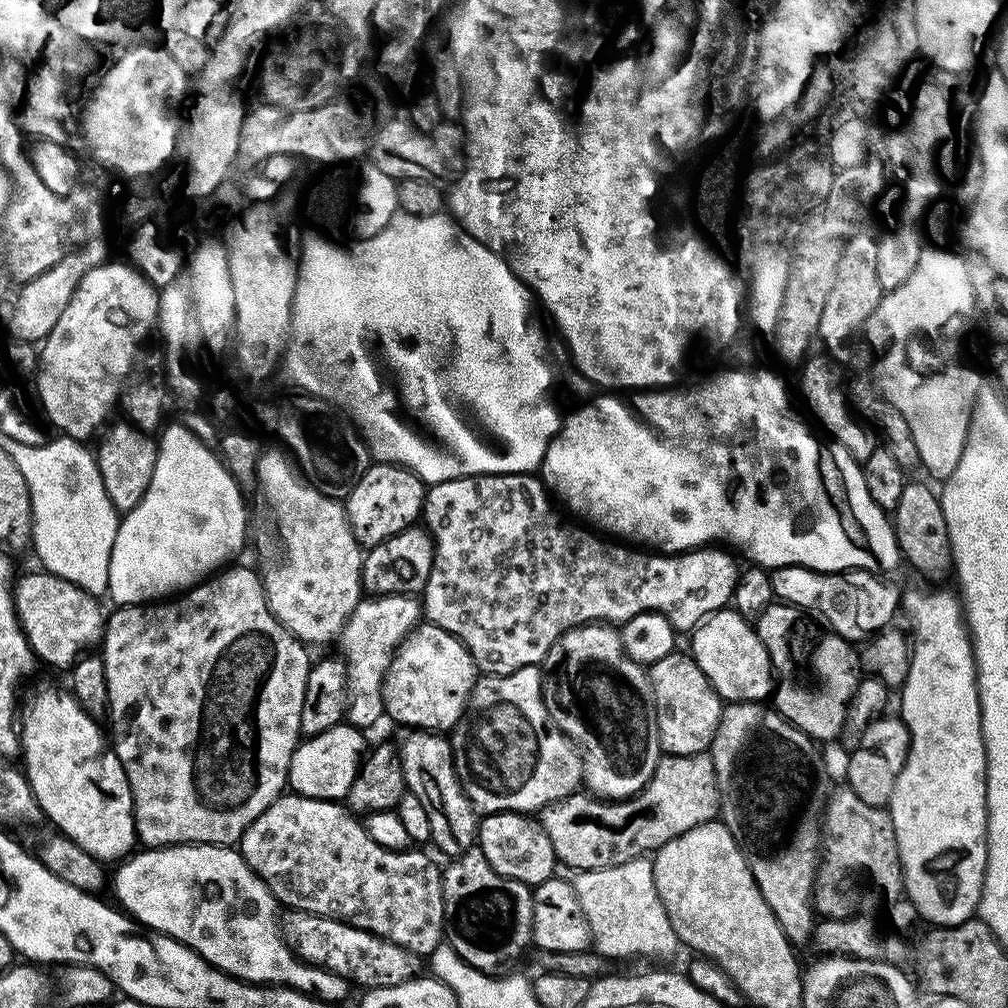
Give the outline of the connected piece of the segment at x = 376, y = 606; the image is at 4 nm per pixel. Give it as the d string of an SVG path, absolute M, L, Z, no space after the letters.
M408 594L361 599L340 631L339 655L343 659L344 671L348 676L346 720L353 728L368 730L371 724L379 722L380 716L382 720L385 715L382 698L384 675L397 648L422 616L421 605L417 601L415 604L412 599Z

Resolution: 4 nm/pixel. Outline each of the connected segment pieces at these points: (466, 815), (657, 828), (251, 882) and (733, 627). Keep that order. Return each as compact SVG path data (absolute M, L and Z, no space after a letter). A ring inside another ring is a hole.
M412 730L407 734L409 736L398 744L407 791L414 793L426 809L426 818L430 818L431 843L437 844L445 852L445 857L461 856L477 843L478 813L464 792L457 761L456 764L452 761L452 748L447 740L449 737L427 730Z
M699 752L685 756L664 754L661 757L661 760L655 761L656 769L654 774L648 777L648 784L628 799L607 802L590 794L583 794L584 796L573 794L540 809L538 823L546 830L546 838L550 838L554 854L560 864L581 872L622 866L622 862L647 857L666 842L694 830L700 824L710 824L717 819L720 810L720 791L711 755L708 752Z
M178 844L140 851L129 855L116 872L116 896L120 899L119 907L131 916L137 925L148 926L152 928L151 931L169 936L180 944L194 949L206 963L214 965L218 971L224 972L227 976L235 976L237 980L247 980L250 984L275 984L298 988L301 992L307 992L319 1000L339 1002L347 998L349 981L342 976L335 976L332 972L325 972L322 968L305 964L289 948L282 935L280 917L282 908L279 900L250 870L248 863L237 858L238 852L235 847ZM152 863L167 864L166 878L154 878L151 882L148 881L148 864Z
M721 610L704 617L691 629L692 648L690 655L698 662L702 674L714 686L714 690L724 702L764 702L773 695L774 673L772 661L768 659L768 648L759 640L757 629L735 610Z

